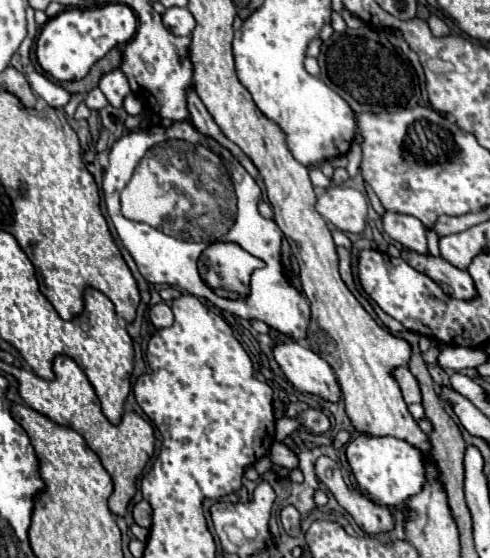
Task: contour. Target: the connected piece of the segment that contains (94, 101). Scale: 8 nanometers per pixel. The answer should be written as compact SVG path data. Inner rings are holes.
M92 88L92 90L86 94L84 102L86 102L86 106L88 106L90 110L100 110L100 108L104 108L104 106L108 104L108 100L106 100L106 96L102 94L100 88Z

